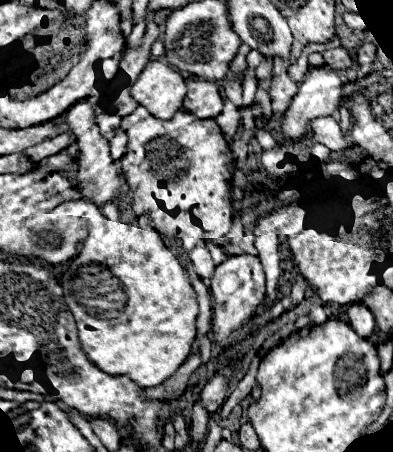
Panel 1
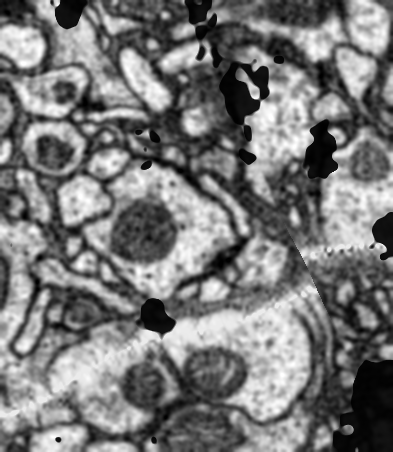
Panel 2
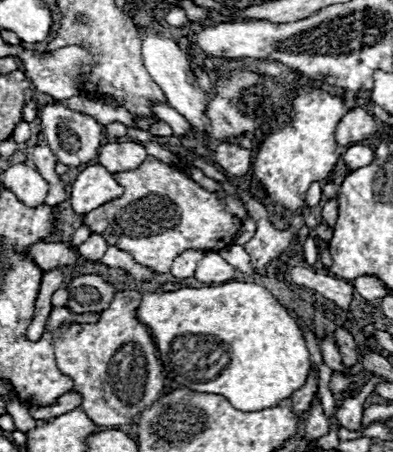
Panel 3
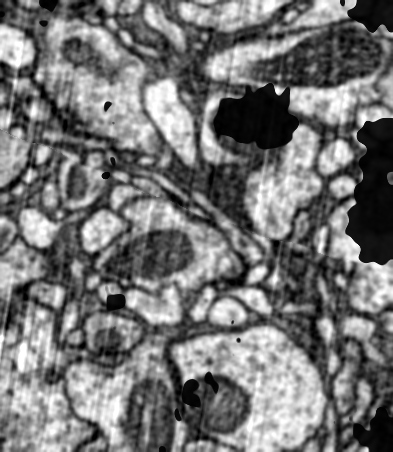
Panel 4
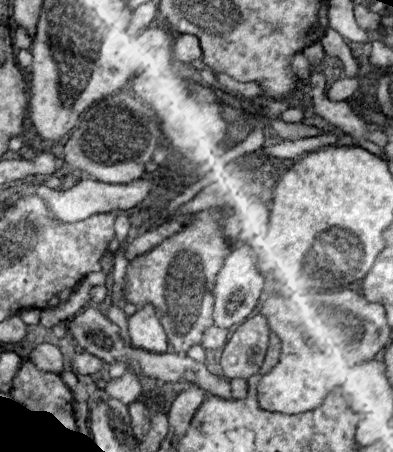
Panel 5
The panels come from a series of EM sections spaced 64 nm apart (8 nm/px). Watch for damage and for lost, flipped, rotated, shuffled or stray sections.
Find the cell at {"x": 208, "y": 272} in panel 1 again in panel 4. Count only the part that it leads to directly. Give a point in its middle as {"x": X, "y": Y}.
{"x": 229, "y": 312}

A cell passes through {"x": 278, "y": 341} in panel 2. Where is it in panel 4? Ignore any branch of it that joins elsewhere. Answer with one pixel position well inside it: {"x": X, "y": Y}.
{"x": 255, "y": 389}

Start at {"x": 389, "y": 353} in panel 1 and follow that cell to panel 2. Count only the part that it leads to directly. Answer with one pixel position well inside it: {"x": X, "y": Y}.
{"x": 358, "y": 72}

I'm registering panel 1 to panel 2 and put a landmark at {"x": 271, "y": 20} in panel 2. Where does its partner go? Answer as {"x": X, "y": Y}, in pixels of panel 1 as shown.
{"x": 392, "y": 221}

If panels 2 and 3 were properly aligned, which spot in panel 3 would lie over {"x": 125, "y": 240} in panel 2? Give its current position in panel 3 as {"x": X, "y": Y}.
{"x": 131, "y": 223}

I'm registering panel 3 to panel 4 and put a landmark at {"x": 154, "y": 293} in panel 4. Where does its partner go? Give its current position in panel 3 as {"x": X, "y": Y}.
{"x": 138, "y": 252}

